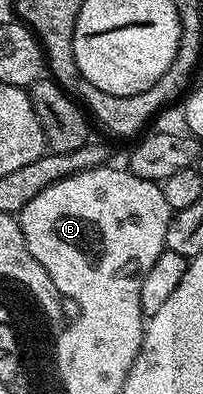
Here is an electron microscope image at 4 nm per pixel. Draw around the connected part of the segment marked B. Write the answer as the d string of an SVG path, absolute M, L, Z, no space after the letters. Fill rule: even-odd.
M104 163L97 169L86 169L80 173L74 173L71 177L53 182L37 195L33 195L33 199L29 199L29 203L25 203L25 207L17 216L21 235L25 235L25 247L29 247L29 255L33 255L33 259L37 259L37 263L41 263L41 267L45 267L45 271L49 271L49 279L53 279L53 283L59 288L62 296L77 299L77 303L81 307L80 315L83 316L83 321L79 321L79 325L87 325L87 329L99 329L99 337L107 337L107 341L111 341L111 345L107 345L107 377L111 377L111 365L115 365L115 357L119 357L119 369L123 369L123 373L127 377L143 342L145 318L141 311L141 283L145 283L145 275L149 275L149 267L153 267L153 263L157 263L157 259L163 254L165 231L169 227L173 211L169 207L169 203L165 203L163 190L156 182L141 179L126 168L110 169L109 166L110 164Z

